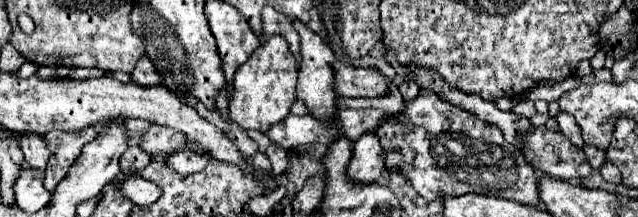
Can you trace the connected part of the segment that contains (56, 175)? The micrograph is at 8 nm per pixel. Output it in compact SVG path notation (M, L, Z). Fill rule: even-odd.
M85 128L85 132L49 132L43 138L51 152L45 172L45 188L53 192L81 154L81 148L97 138L97 132L93 132L93 128Z

